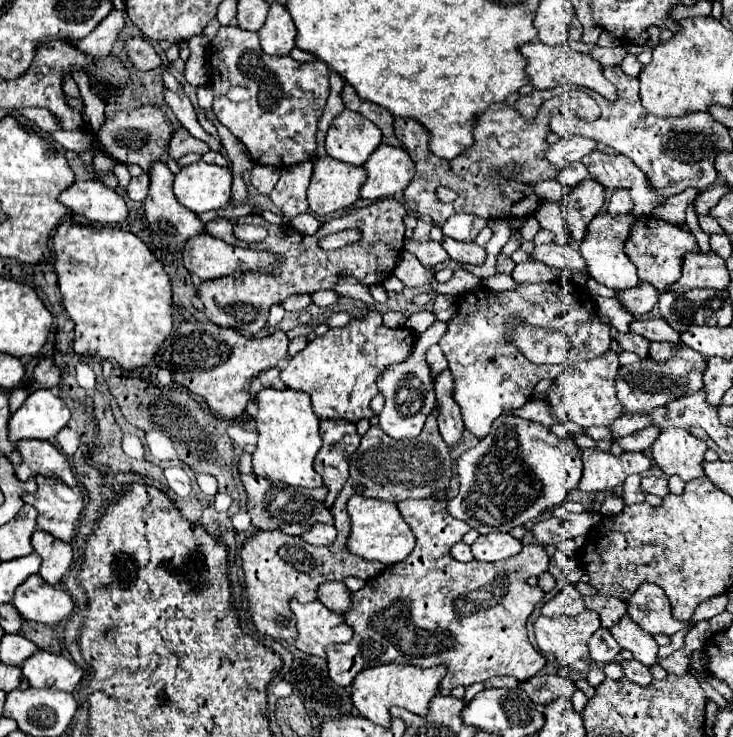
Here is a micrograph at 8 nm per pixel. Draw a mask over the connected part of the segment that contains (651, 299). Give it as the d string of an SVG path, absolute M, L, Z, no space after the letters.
M640 284L636 288L618 292L618 300L634 314L636 318L650 312L658 302L658 292L650 284Z

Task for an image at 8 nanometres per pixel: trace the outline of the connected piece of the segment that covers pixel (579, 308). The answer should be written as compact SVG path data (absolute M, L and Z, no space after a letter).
M552 280L544 284L518 284L512 292L492 292L488 288L478 288L474 292L468 292L460 296L458 314L448 322L448 332L440 340L440 348L444 356L448 358L448 368L454 376L454 400L460 406L462 420L466 430L472 432L478 440L488 436L494 420L502 414L510 414L524 406L534 386L545 378L554 378L563 370L556 370L556 365L532 364L514 344L510 334L510 322L522 322L532 324L536 328L548 328L552 332L566 332L570 342L588 342L588 358L598 358L604 352L610 350L610 326L598 318L596 306L592 302L592 296L586 288L578 288L566 280Z

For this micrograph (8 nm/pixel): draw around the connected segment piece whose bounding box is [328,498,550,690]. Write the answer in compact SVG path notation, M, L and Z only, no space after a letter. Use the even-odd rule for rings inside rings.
M407 499L398 504L400 514L416 534L416 548L402 562L386 566L376 578L370 578L366 586L352 594L352 608L346 612L346 624L352 626L354 638L346 644L328 648L328 674L338 686L350 686L362 668L376 664L412 664L412 666L436 666L444 664L448 674L442 682L442 690L456 686L470 686L484 682L492 676L514 676L516 680L528 680L540 672L546 664L544 656L528 642L526 620L534 606L544 598L538 586L530 586L526 580L548 570L550 558L542 544L526 544L520 554L506 558L504 564L490 566L462 566L452 558L450 546L462 540L470 530L468 524L450 516L446 500ZM490 584L490 594L470 594Z

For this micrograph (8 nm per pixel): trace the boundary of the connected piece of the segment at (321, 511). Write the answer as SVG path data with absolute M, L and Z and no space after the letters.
M242 474L242 484L248 492L248 512L250 512L252 524L260 530L282 530L292 536L302 536L304 532L308 532L308 528L312 528L318 522L334 524L332 512L324 506L324 498L328 494L324 486L312 488L312 490L294 488L294 486L260 478L256 474L250 474L250 476Z

